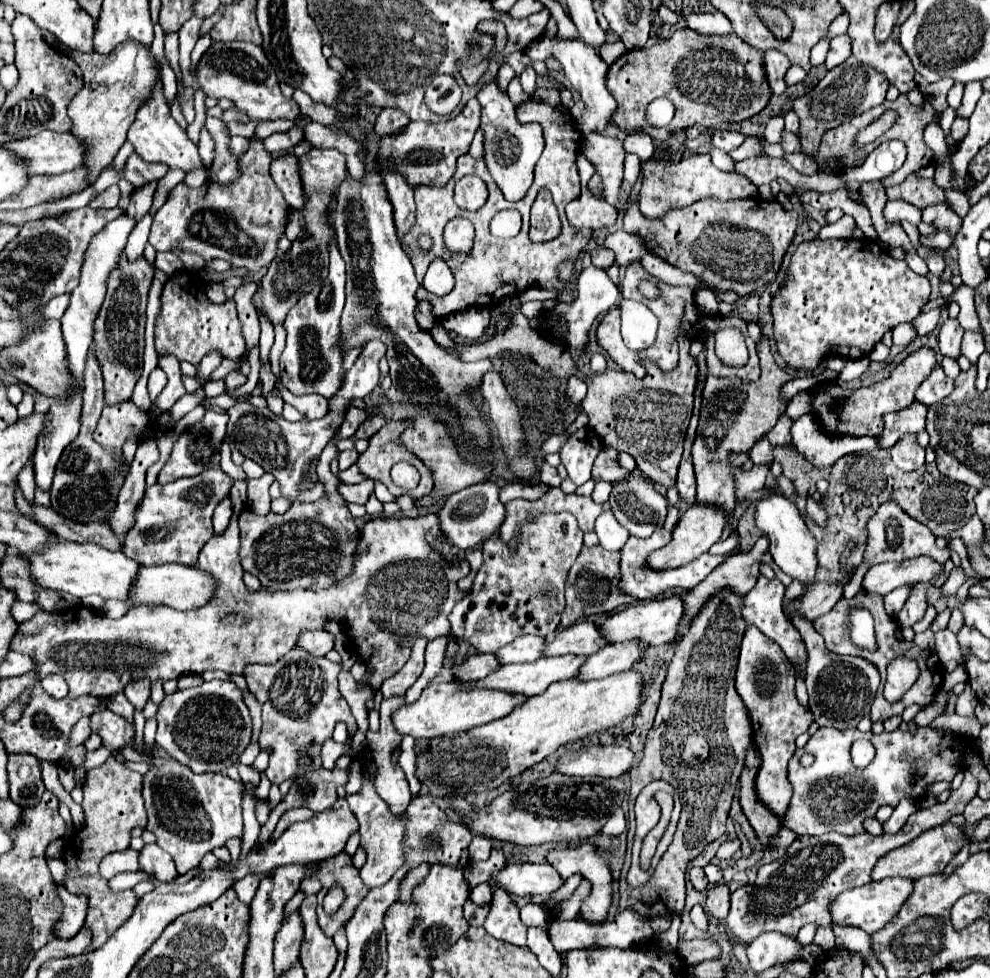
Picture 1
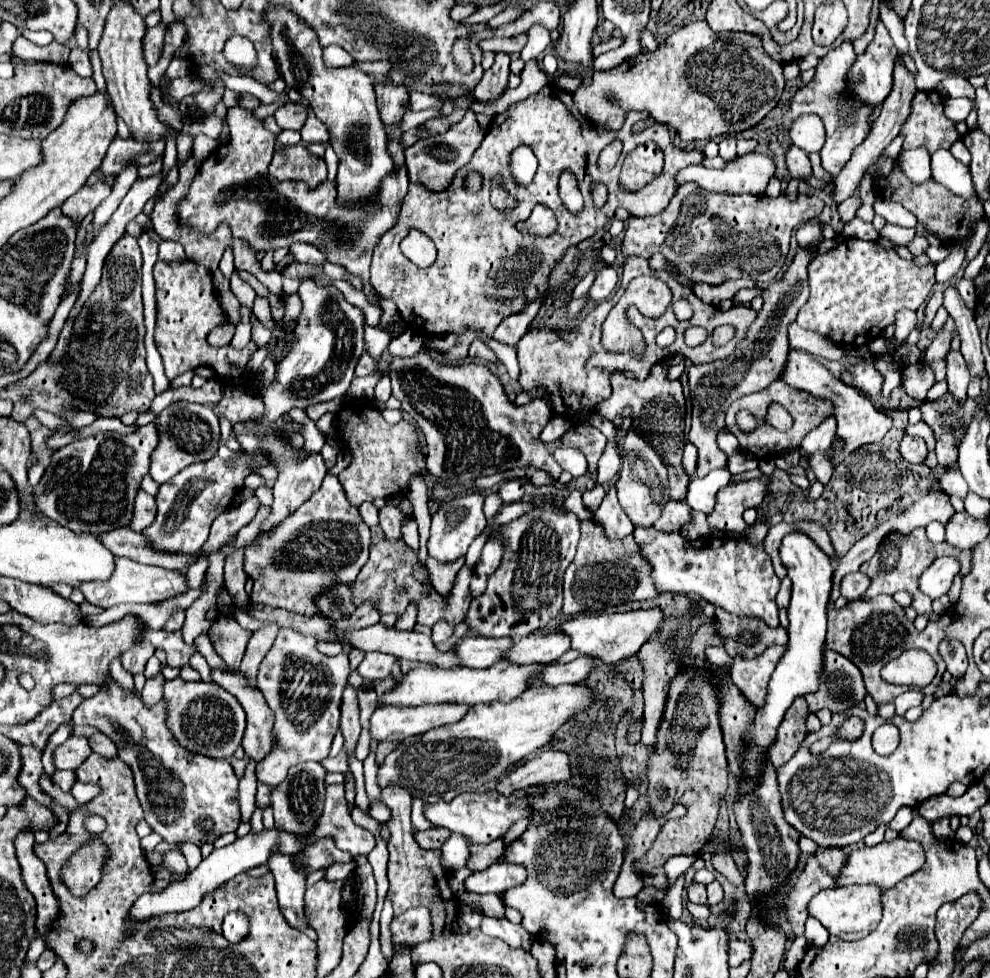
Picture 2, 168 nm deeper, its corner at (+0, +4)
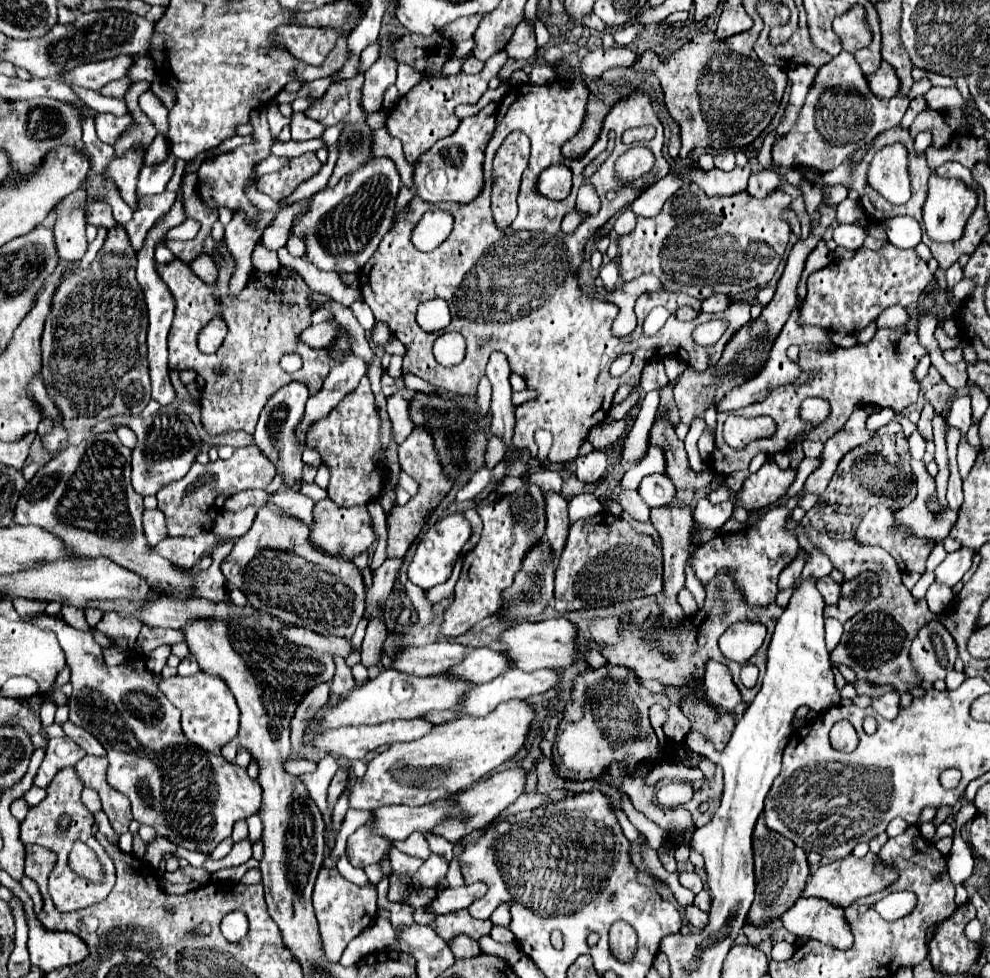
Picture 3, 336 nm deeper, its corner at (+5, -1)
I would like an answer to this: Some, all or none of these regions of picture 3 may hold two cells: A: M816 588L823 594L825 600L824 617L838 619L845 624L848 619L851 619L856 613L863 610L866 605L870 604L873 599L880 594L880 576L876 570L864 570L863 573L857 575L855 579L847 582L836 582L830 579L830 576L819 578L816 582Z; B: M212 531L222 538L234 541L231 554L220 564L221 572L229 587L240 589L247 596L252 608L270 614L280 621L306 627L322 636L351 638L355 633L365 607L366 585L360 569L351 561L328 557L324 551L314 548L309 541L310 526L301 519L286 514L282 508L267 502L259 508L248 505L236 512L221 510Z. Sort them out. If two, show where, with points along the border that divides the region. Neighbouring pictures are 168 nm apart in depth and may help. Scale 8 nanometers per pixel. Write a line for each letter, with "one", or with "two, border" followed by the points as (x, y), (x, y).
A: two, border (842, 582), (838, 601), (833, 604), (826, 604)
B: two, border (258, 508), (252, 520), (252, 525), (234, 541)

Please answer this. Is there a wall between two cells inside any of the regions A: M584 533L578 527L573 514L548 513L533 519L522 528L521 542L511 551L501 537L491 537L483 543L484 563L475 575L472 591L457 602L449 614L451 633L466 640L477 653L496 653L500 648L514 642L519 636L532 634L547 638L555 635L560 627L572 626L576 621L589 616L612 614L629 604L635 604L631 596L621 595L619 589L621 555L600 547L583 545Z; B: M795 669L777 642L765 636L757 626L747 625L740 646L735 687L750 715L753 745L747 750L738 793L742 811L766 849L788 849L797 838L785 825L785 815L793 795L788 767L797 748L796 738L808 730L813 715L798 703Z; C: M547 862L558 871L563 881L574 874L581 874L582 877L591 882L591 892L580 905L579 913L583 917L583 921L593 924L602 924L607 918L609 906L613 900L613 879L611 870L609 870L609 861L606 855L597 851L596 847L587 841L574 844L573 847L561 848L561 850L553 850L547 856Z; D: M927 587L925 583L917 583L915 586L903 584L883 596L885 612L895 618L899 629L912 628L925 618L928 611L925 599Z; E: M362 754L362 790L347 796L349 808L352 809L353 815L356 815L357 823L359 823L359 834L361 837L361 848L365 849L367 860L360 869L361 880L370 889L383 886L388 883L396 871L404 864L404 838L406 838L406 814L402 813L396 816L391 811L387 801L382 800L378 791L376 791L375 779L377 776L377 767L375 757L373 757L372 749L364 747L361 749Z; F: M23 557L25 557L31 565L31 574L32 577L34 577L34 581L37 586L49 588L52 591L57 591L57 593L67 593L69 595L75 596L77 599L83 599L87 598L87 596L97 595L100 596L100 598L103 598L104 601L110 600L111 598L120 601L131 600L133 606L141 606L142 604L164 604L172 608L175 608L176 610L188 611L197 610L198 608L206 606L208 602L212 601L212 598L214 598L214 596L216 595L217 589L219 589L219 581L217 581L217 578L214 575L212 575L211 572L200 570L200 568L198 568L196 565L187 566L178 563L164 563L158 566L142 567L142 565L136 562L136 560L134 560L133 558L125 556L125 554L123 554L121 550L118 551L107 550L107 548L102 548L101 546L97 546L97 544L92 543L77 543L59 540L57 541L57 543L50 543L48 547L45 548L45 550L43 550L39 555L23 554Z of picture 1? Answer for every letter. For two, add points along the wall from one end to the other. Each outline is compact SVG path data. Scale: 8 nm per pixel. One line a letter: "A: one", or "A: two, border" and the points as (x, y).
A: two, border (583, 545), (566, 574), (564, 607), (560, 615), (560, 626)
B: two, border (753, 745), (759, 765), (752, 779), (752, 790), (780, 823), (768, 838), (772, 846)
C: one
D: two, border (914, 586), (914, 589), (895, 618)
E: one
F: two, border (143, 567), (139, 570), (137, 578), (130, 588), (131, 599)

